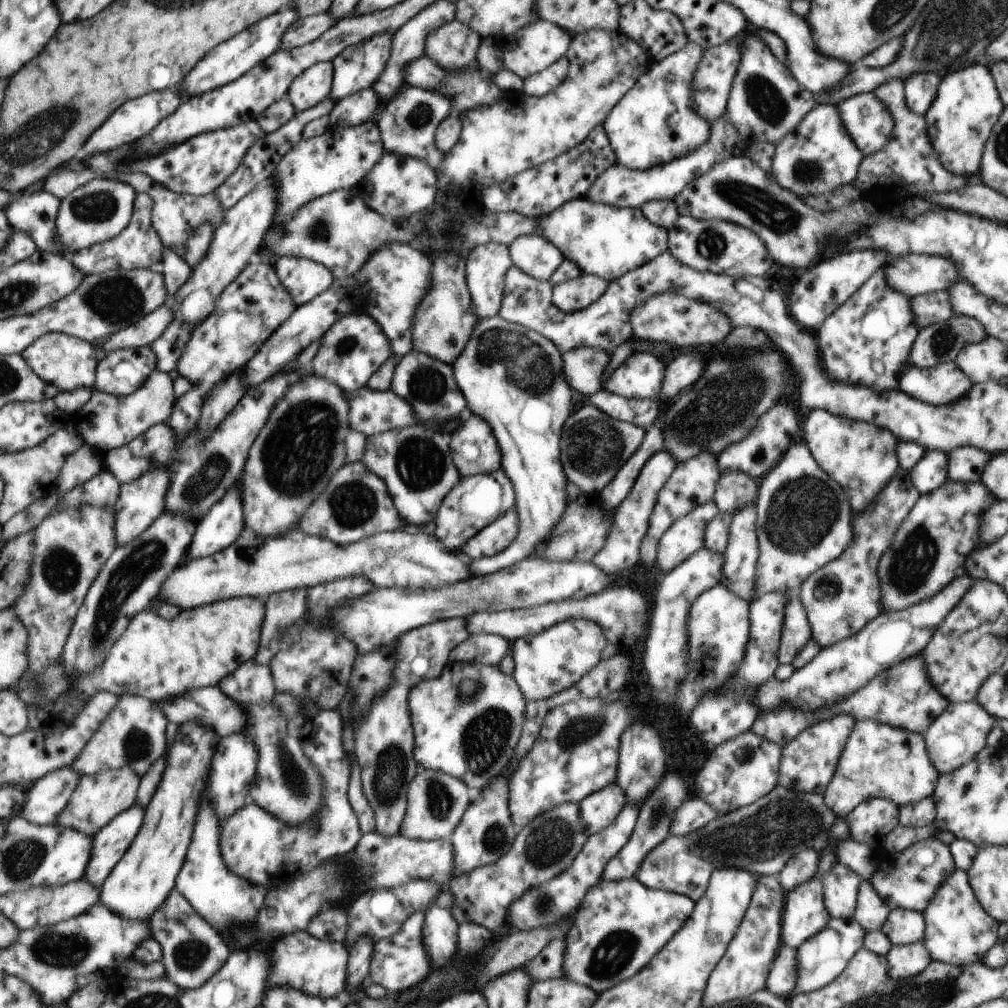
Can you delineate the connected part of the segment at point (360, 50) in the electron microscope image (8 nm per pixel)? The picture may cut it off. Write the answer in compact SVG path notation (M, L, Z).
M392 33L377 34L338 55L332 61L333 87L328 97L336 104L345 96L370 89L390 58L392 43Z

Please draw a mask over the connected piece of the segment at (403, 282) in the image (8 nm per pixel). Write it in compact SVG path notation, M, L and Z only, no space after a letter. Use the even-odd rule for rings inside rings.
M390 244L370 256L370 262L354 276L366 292L376 292L376 296L364 296L366 312L381 326L382 332L391 342L391 351L398 358L413 348L413 324L418 305L429 293L432 263L430 256L404 244Z

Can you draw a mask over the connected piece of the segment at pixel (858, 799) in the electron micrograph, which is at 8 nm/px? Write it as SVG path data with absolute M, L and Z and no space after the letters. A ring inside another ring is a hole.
M874 719L862 720L856 722L844 746L836 774L824 794L824 802L842 819L860 803L870 799L888 799L897 807L903 807L932 797L939 775L921 734Z

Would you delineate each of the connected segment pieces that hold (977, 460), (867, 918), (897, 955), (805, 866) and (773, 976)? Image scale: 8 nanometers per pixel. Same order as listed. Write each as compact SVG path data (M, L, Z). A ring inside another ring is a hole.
M966 446L950 452L950 478L956 482L976 482L981 480L990 456L978 448Z
M862 881L859 886L858 900L854 918L867 931L880 930L889 915L887 904L878 896L874 887L868 881Z
M923 941L909 945L893 945L886 958L890 976L894 980L916 976L932 959Z
M814 849L799 851L797 855L789 858L780 871L780 884L782 884L784 892L788 894L797 886L808 882L817 874L818 867L819 854Z
M782 944L772 961L765 989L788 1000L797 981L797 949Z

